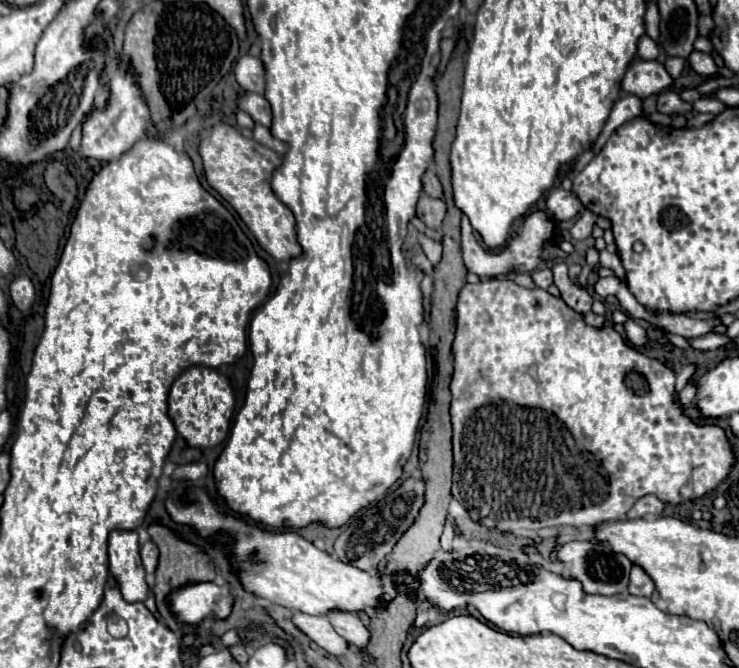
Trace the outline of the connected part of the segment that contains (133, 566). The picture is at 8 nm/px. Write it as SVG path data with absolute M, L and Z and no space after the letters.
M115 529L109 535L109 571L117 579L123 599L129 603L147 599L145 569L139 555L137 531Z

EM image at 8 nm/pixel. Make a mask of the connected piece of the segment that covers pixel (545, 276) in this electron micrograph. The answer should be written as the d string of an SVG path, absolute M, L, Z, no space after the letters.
M541 269L533 273L533 281L537 287L541 289L549 289L549 285L553 285L553 277L551 277L551 269Z

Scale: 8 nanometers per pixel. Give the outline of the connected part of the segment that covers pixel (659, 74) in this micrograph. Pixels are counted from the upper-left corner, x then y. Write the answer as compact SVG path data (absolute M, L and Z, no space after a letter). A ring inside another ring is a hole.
M635 59L623 77L623 91L633 93L641 99L649 95L657 95L673 85L671 75L665 71L665 67L659 61L643 61Z

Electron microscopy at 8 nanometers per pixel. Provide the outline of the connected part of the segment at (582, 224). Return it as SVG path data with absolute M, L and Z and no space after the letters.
M585 210L582 216L571 228L571 235L574 239L582 240L590 237L594 226L597 223L598 216L589 210Z

